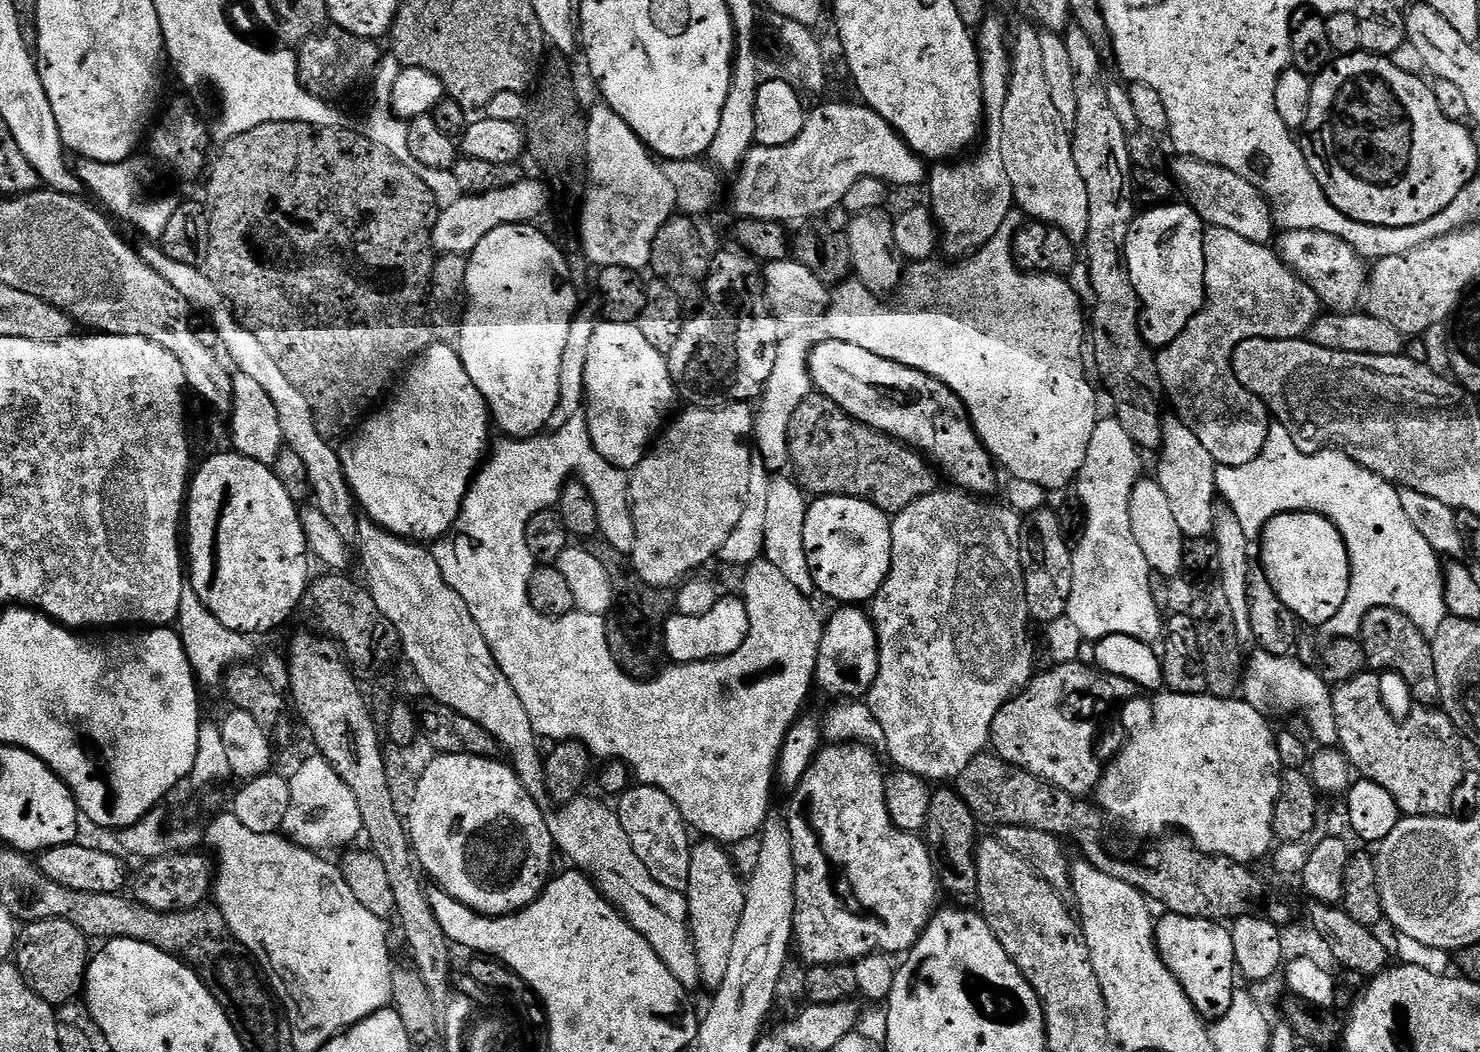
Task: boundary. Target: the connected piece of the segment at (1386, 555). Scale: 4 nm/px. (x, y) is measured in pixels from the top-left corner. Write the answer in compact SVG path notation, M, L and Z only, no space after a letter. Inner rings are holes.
M1276 422L1268 429L1266 446L1246 466L1219 466L1216 470L1216 490L1219 499L1227 508L1234 510L1234 518L1246 530L1249 538L1256 538L1263 533L1265 526L1283 512L1317 512L1324 516L1342 534L1350 558L1350 590L1342 610L1322 626L1322 632L1328 638L1356 638L1362 630L1366 614L1375 608L1393 608L1406 614L1416 623L1418 630L1426 637L1438 634L1438 626L1448 616L1448 607L1444 597L1444 574L1442 560L1418 532L1417 527L1406 518L1402 510L1400 488L1384 480L1378 474L1358 466L1354 458L1345 452L1335 450L1312 450L1307 456L1296 449L1297 437L1293 436L1283 424Z

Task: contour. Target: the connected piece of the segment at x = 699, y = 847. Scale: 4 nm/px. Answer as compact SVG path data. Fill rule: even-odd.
M709 838L697 841L692 848L690 877L685 888L688 902L688 921L692 930L692 941L698 954L700 983L706 989L722 986L726 969L732 962L735 931L742 921L745 885L739 880L729 852L719 841Z

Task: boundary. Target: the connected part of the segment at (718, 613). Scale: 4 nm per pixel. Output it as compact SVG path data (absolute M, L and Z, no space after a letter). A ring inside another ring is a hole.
M721 595L720 600L710 610L710 614L697 616L669 615L664 623L664 651L673 665L697 664L703 660L719 660L722 656L734 654L738 646L742 646L745 636L750 630L750 618L739 595Z

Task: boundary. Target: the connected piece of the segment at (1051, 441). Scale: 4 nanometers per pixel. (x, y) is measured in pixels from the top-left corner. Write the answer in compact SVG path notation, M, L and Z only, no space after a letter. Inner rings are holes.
M1013 210L1011 214L1006 218L1006 222L1002 222L1002 230L998 230L998 234L994 234L994 238L990 238L990 242L986 242L986 246L979 248L978 251L973 252L970 258L961 259L959 262L944 262L948 264L936 264L937 261L935 259L925 260L923 262L916 262L911 265L904 273L904 279L902 281L902 292L905 292L908 297L905 298L904 304L905 308L891 308L888 304L880 304L881 297L877 295L877 293L872 292L870 289L865 286L861 280L855 278L849 278L844 281L842 284L835 285L834 291L831 293L830 299L828 301L827 308L824 309L823 314L821 316L817 316L815 320L812 321L811 324L807 325L803 329L804 332L801 336L796 336L793 340L785 339L783 341L782 347L780 349L780 353L778 354L778 358L776 359L776 365L774 366L774 374L772 377L768 379L768 387L764 389L762 393L762 401L764 400L764 405L761 406L760 412L755 413L754 416L754 448L755 451L760 452L762 456L763 462L766 464L766 470L768 470L772 474L780 474L783 473L789 467L790 461L788 459L788 427L790 426L790 418L794 414L794 410L801 404L805 398L806 393L813 387L812 376L808 372L808 354L812 351L815 345L822 343L824 340L837 340L838 342L850 342L854 346L862 346L862 350L870 350L870 354L878 354L878 358L886 358L890 362L898 362L902 366L910 366L914 370L922 370L926 374L930 374L934 378L938 378L943 382L946 386L950 386L950 390L954 390L956 392L956 396L963 402L965 408L968 410L968 419L972 421L972 427L975 428L976 432L980 436L980 440L984 443L984 449L986 449L990 455L992 455L993 461L1001 469L1004 468L1009 472L1012 476L1017 476L1020 480L1025 480L1028 484L1037 484L1040 488L1064 488L1073 483L1075 481L1076 476L1082 470L1082 462L1086 462L1086 450L1090 450L1090 438L1094 434L1094 426L1096 425L1098 419L1098 413L1096 413L1096 392L1092 389L1092 384L1088 381L1088 372L1084 369L1084 348L1086 352L1086 312L1083 312L1080 309L1080 300L1076 297L1076 292L1071 288L1067 283L1069 282L1065 277L1062 276L1037 276L1035 274L1029 274L1026 272L1022 272L1016 264L1015 258L1012 256L1012 239L1016 237L1016 231L1022 227L1022 216L1019 211Z

